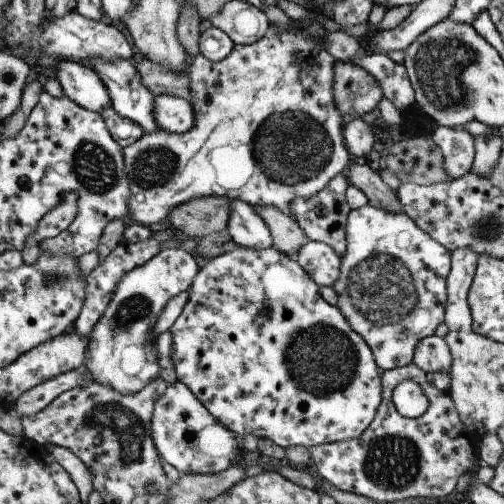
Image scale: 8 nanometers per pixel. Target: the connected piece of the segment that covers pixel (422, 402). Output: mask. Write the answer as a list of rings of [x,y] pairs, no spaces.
[[[413,380],[402,381],[392,395],[397,411],[405,417],[419,417],[429,407],[429,400],[421,386]]]

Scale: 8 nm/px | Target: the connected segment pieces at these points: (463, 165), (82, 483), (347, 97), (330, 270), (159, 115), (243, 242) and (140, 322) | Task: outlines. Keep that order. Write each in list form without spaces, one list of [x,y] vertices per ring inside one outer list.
[[[435,127],[430,134],[443,154],[443,167],[451,179],[457,179],[473,168],[475,140],[463,128]]]
[[[47,444],[48,451],[54,459],[70,474],[74,485],[80,494],[80,501],[87,502],[90,493],[94,490],[94,475],[87,466],[69,448]]]
[[[352,61],[335,62],[333,93],[336,108],[343,114],[366,114],[378,106],[383,90],[376,78]]]
[[[308,240],[297,261],[319,287],[332,287],[341,274],[341,257],[329,244]]]
[[[172,95],[154,97],[153,117],[157,126],[169,133],[183,133],[194,126],[192,105],[184,98]]]
[[[231,200],[231,211],[227,231],[236,245],[254,250],[267,249],[273,246],[270,229],[256,209],[244,201]]]
[[[170,248],[160,251],[146,264],[133,268],[119,280],[110,304],[106,307],[100,320],[94,325],[89,336],[82,366],[86,367],[91,382],[109,386],[121,395],[135,395],[151,380],[158,378],[161,368],[157,352],[153,347],[153,329],[168,301],[180,292],[188,291],[199,270],[196,259],[190,253]]]

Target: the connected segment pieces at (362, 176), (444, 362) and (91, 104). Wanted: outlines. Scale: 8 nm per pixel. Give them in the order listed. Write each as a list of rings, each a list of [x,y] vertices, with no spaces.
[[[355,164],[350,167],[347,176],[350,185],[359,188],[373,207],[385,209],[391,213],[402,213],[403,206],[393,191],[381,178],[378,171],[373,171],[367,164]]]
[[[434,334],[423,338],[416,347],[413,363],[427,373],[448,371],[449,374],[453,356],[445,337]]]
[[[55,59],[55,62],[54,78],[70,100],[100,114],[103,108],[112,106],[107,88],[92,67],[64,59]]]

